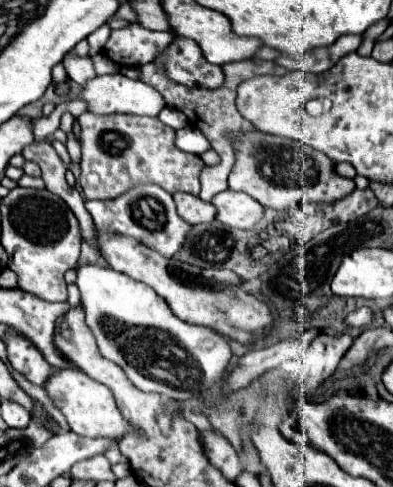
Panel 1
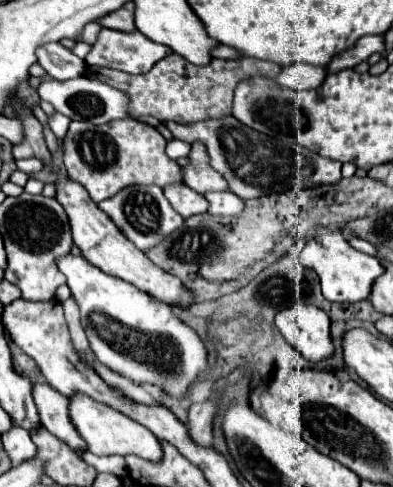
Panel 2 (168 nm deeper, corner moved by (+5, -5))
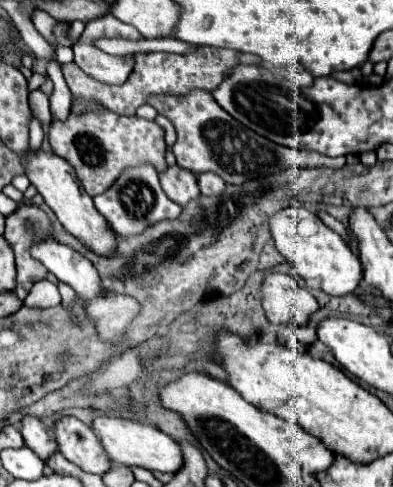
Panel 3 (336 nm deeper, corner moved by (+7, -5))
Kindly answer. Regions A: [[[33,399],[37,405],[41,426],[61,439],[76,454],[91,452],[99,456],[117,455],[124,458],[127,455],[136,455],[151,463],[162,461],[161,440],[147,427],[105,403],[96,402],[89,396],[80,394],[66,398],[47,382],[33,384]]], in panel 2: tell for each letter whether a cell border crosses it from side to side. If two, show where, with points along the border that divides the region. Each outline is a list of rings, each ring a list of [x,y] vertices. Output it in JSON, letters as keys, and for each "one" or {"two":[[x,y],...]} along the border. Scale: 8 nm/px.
{"A":{"two":[[69,398],[69,419],[86,445],[87,451]]}}

